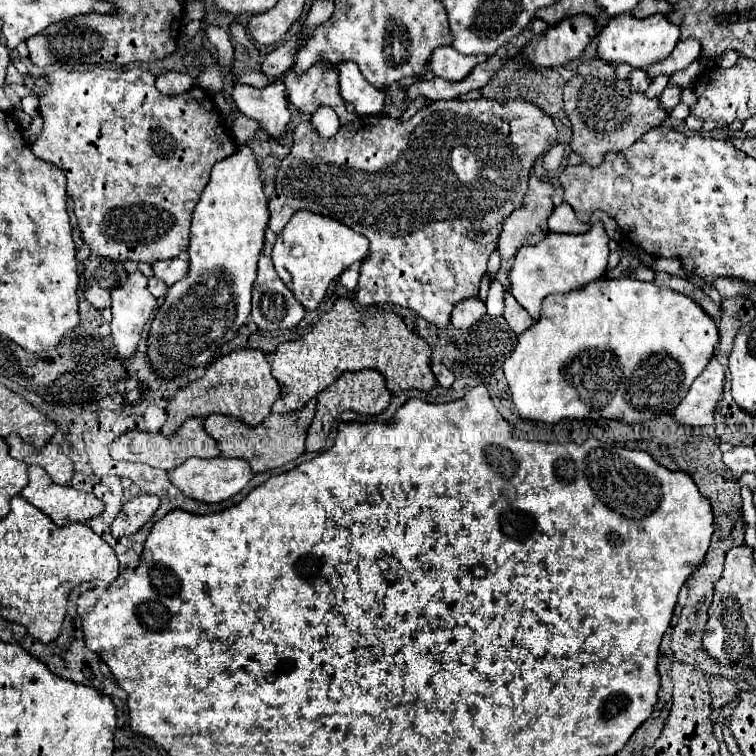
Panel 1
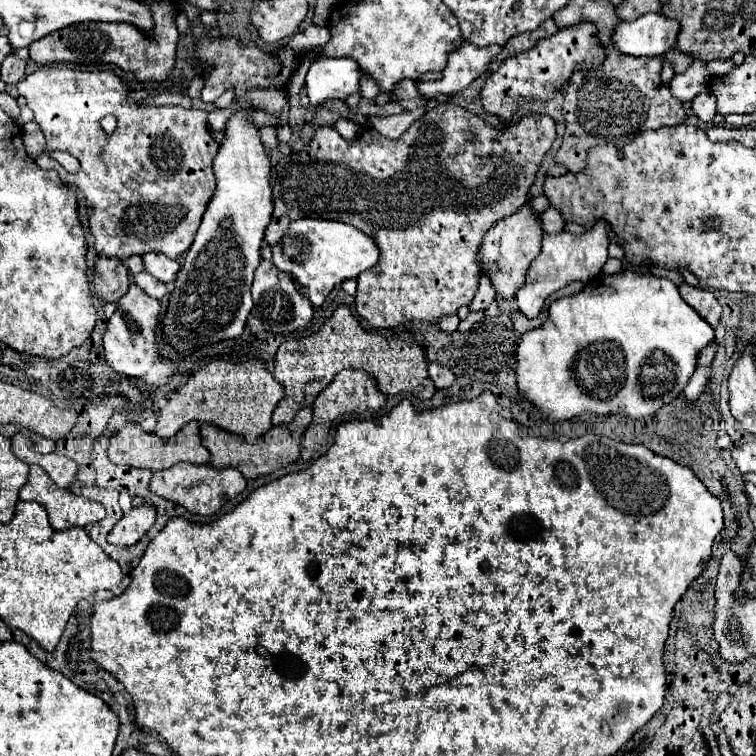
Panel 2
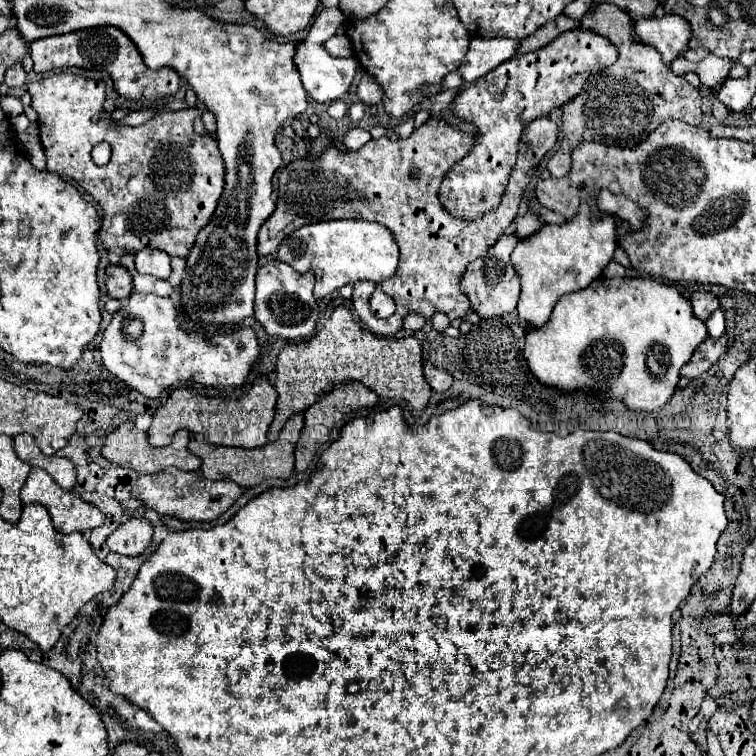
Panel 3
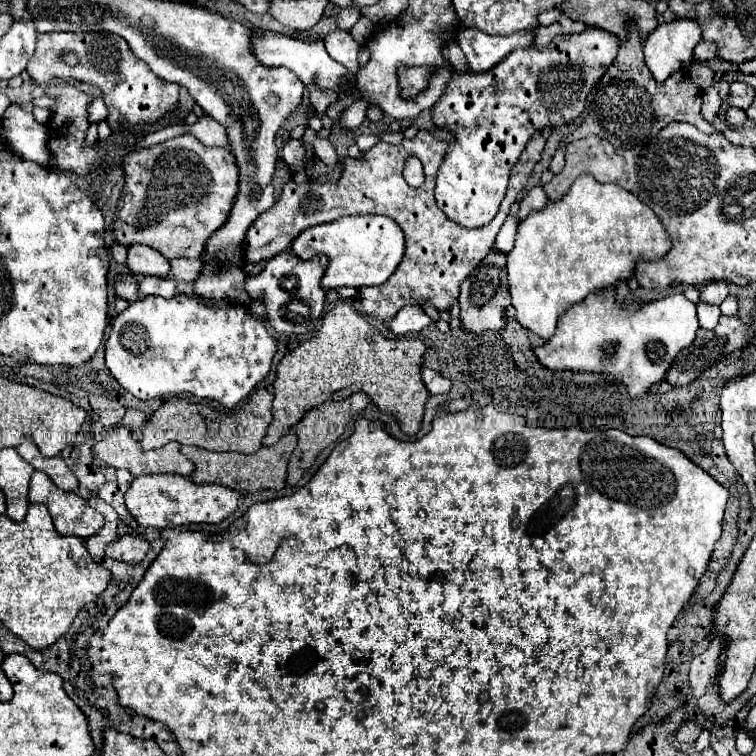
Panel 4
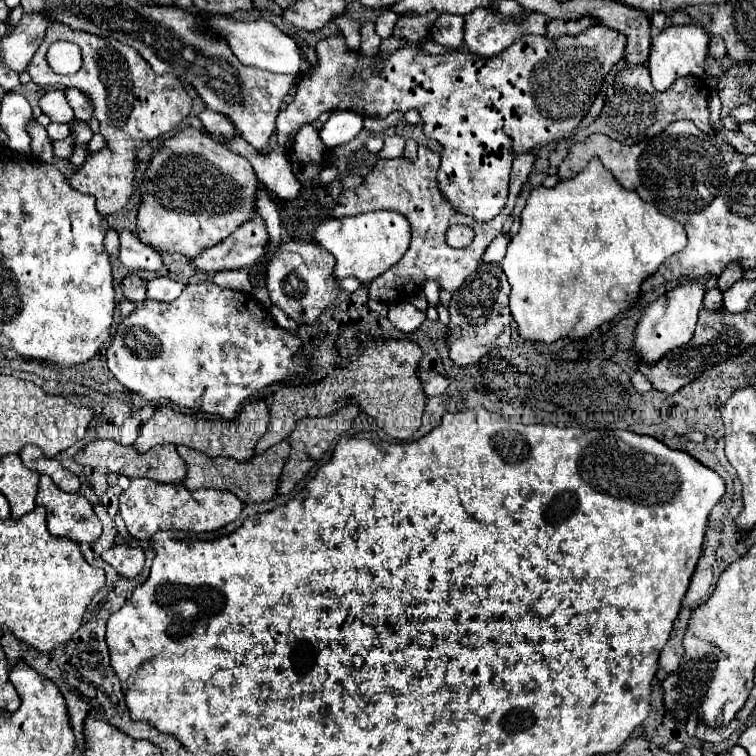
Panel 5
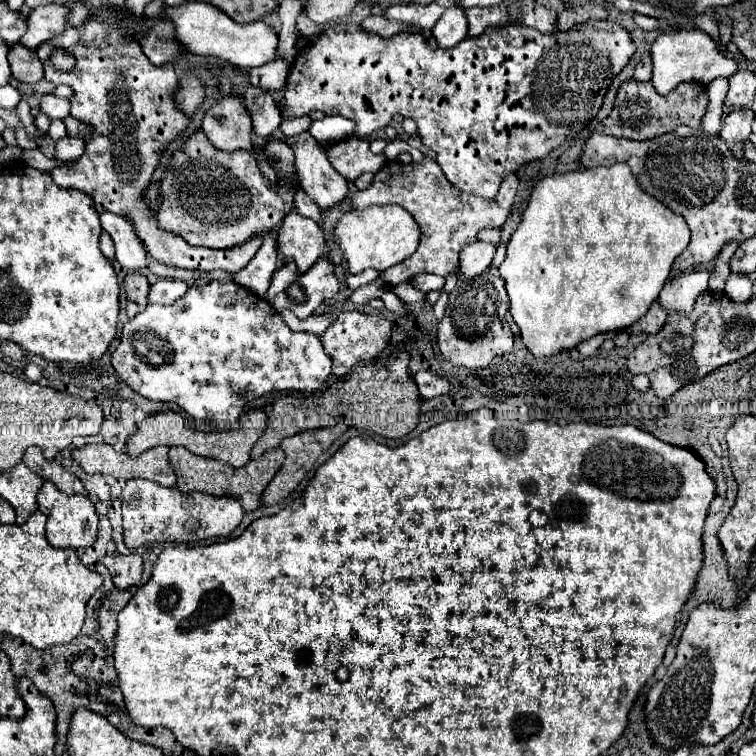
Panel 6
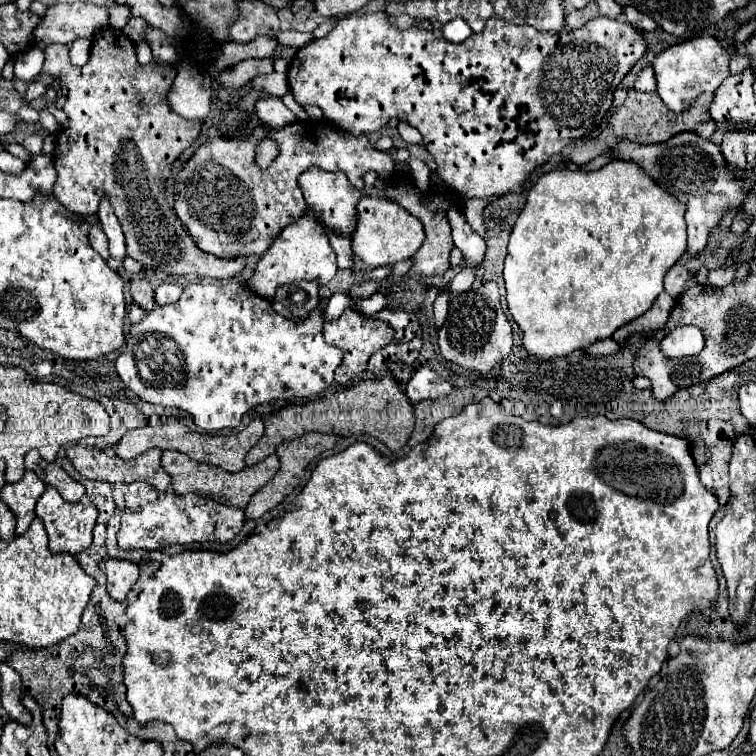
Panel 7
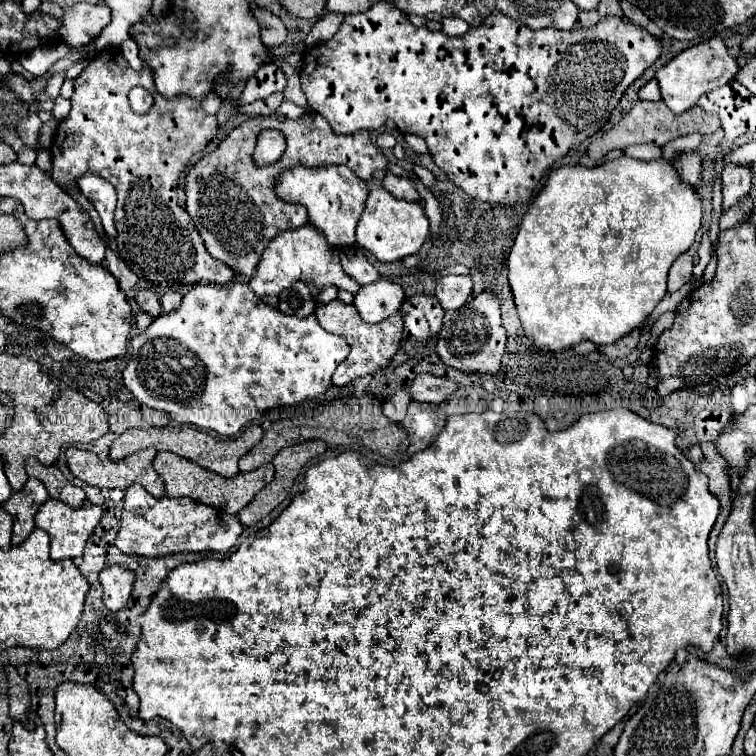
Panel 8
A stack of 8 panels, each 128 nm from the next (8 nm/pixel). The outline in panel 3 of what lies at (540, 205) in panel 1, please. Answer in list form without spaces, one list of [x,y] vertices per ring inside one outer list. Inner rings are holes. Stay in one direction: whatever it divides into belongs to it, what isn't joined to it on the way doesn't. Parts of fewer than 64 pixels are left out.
[[[504,232],[500,236],[500,240],[486,252],[486,256],[468,264],[466,272],[462,274],[460,286],[462,286],[464,294],[468,296],[472,310],[482,320],[506,316],[506,314],[512,314],[516,310],[516,304],[518,304],[518,298],[520,298],[520,278],[516,276],[516,272],[510,264],[510,254],[512,254],[516,244],[518,244],[518,238],[510,232]]]

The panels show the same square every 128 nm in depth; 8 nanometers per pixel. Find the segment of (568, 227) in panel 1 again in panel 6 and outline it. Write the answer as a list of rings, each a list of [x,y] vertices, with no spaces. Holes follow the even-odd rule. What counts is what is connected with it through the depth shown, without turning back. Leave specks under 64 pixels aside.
[[[480,240],[464,246],[464,250],[460,250],[460,274],[464,278],[474,278],[482,274],[490,266],[494,252],[496,252],[494,244],[486,244]]]

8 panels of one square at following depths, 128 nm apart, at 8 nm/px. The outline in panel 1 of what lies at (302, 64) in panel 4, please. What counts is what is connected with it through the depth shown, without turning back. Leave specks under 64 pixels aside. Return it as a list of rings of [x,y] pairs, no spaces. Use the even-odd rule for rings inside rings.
[[[340,62],[336,64],[338,70],[338,86],[344,102],[354,104],[356,114],[372,116],[382,114],[384,110],[384,90],[374,88],[364,76],[360,74],[354,62]]]

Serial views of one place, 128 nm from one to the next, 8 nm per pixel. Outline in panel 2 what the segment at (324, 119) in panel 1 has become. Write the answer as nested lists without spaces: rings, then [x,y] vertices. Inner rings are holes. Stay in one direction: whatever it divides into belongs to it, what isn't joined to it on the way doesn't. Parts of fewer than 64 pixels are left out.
[[[340,118],[338,122],[336,122],[336,130],[340,132],[340,136],[344,136],[344,140],[356,140],[356,136],[360,134],[360,130],[362,130],[362,126],[360,124],[354,124],[352,120],[346,120],[346,118]]]

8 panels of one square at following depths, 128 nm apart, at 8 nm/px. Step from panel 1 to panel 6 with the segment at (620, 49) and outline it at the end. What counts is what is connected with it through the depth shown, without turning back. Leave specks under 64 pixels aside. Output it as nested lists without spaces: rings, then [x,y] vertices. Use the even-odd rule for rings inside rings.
[[[674,30],[672,34],[662,34],[652,46],[652,62],[654,62],[654,76],[652,84],[658,94],[666,96],[682,82],[700,82],[708,84],[714,78],[730,78],[738,72],[738,62],[726,56],[716,42],[702,30]]]

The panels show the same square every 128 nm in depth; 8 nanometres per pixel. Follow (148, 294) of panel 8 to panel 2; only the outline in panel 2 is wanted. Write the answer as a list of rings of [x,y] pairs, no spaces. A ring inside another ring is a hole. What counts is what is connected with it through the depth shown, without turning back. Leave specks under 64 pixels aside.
[[[98,258],[94,264],[94,290],[102,302],[118,302],[126,292],[130,282],[128,268],[116,258]]]

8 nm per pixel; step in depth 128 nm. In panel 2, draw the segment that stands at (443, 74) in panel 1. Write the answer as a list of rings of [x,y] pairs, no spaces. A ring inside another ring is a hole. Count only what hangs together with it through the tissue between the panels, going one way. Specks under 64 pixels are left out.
[[[468,42],[462,44],[456,52],[448,56],[448,64],[444,68],[444,78],[439,81],[418,81],[417,89],[426,98],[432,98],[438,94],[452,94],[464,90],[470,82],[480,78],[490,70],[490,64],[494,56],[498,56],[502,46],[486,46],[478,48]],[[416,108],[412,112],[402,112],[402,114],[394,114],[394,116],[386,116],[386,118],[372,118],[370,120],[370,128],[374,128],[376,132],[380,132],[386,138],[400,138],[426,110],[424,108]]]

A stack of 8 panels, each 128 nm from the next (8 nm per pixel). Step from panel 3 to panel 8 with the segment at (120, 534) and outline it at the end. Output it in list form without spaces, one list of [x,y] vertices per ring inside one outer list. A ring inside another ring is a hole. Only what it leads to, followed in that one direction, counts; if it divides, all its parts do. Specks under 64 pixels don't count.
[[[106,566],[100,572],[100,584],[102,584],[102,600],[110,612],[122,610],[132,594],[134,574],[122,566]]]

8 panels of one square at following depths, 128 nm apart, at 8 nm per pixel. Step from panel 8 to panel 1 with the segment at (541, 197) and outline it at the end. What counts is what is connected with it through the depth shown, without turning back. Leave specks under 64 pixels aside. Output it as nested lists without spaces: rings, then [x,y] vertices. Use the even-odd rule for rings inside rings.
[[[596,222],[584,234],[550,232],[536,246],[520,248],[514,260],[514,268],[510,272],[514,298],[534,320],[538,320],[538,312],[546,296],[556,294],[556,292],[572,292],[572,290],[584,288],[586,284],[604,276],[606,262],[608,262],[608,240],[610,238],[606,236],[602,222]]]

